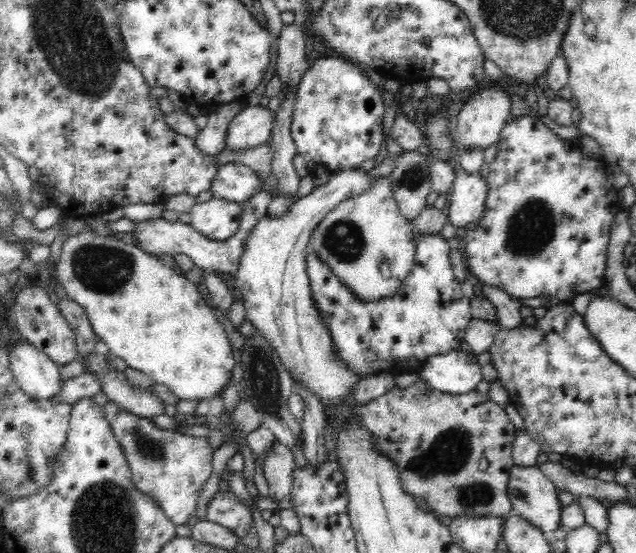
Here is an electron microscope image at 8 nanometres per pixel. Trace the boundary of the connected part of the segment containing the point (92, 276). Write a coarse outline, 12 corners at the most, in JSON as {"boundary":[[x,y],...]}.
{"boundary":[[82,231],[54,278],[101,348],[181,400],[220,396],[225,327],[196,285]]}

